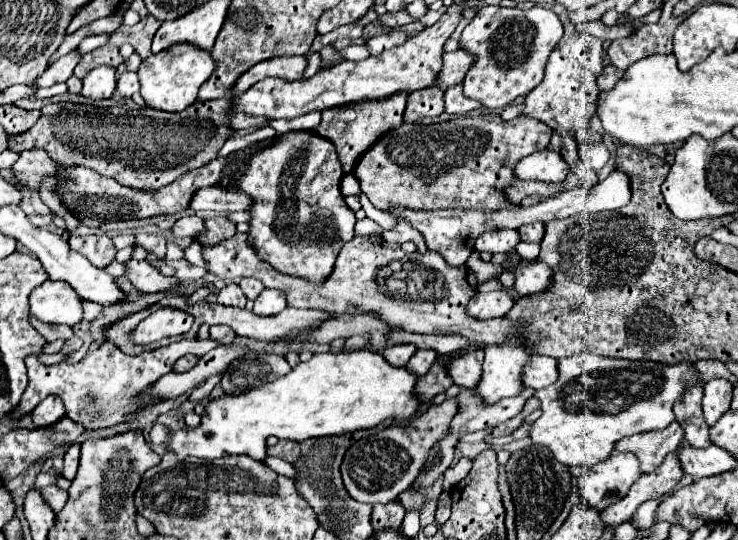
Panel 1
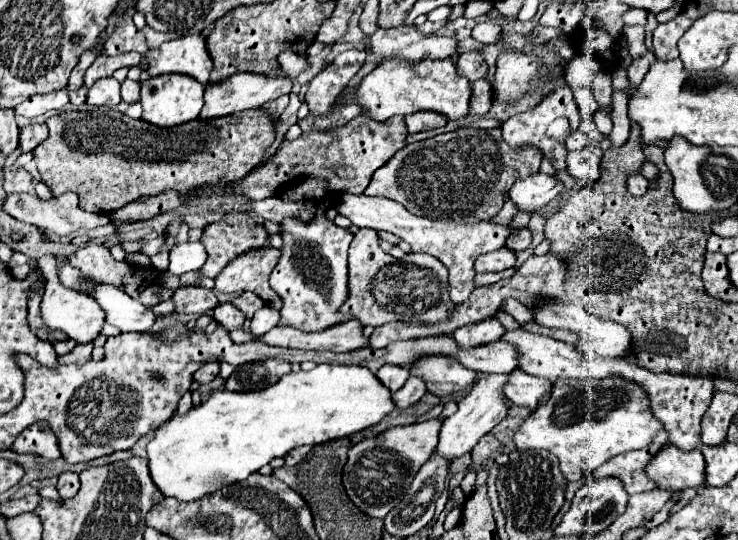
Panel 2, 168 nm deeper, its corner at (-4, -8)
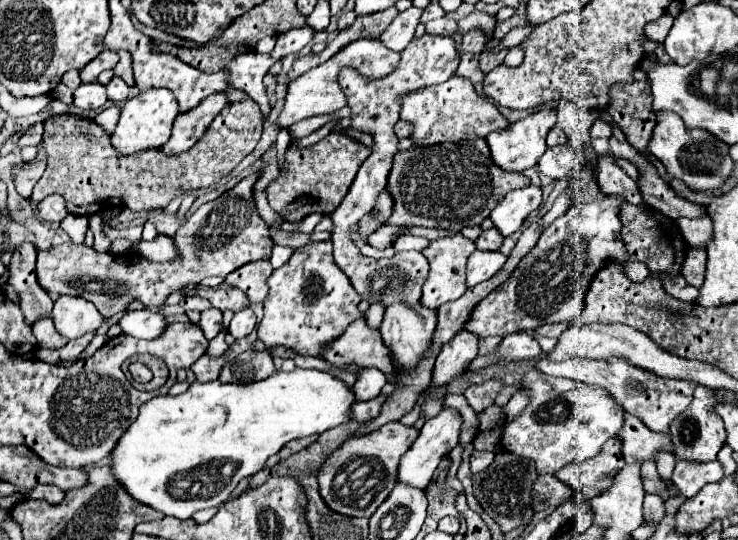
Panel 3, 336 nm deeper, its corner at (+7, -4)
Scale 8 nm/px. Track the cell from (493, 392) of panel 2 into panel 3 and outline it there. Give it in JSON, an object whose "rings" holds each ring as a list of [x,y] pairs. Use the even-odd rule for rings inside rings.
{"rings":[[[453,408],[441,410],[439,416],[435,416],[433,420],[427,420],[425,426],[421,428],[417,440],[401,456],[401,462],[399,462],[399,482],[405,484],[405,486],[411,486],[411,488],[425,490],[427,484],[431,482],[433,472],[439,466],[441,458],[445,454],[449,454],[459,444],[459,428],[461,428],[461,414],[457,410],[453,410]]]}

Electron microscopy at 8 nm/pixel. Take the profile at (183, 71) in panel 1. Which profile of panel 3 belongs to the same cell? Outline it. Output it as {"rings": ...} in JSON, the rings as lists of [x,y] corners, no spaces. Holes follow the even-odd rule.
{"rings":[[[169,90],[139,92],[137,98],[131,98],[123,104],[117,128],[111,134],[111,144],[123,156],[131,156],[141,150],[159,148],[169,140],[175,116],[177,116],[177,100],[173,98],[173,94],[169,94]]]}

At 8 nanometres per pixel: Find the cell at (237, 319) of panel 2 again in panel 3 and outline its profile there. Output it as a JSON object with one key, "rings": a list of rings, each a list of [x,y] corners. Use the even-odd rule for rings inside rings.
{"rings":[[[211,308],[211,310],[201,312],[199,328],[203,330],[203,334],[205,334],[205,338],[207,338],[207,340],[215,338],[215,336],[221,332],[221,328],[223,328],[221,318],[223,318],[223,316],[221,316],[221,310],[217,310],[217,308]]]}

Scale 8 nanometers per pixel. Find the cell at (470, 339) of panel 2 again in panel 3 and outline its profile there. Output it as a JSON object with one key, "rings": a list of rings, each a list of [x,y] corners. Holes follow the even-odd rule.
{"rings":[[[461,330],[453,342],[447,342],[441,348],[441,354],[435,360],[431,386],[445,386],[455,378],[463,376],[469,368],[469,362],[477,356],[477,338],[467,330]]]}

